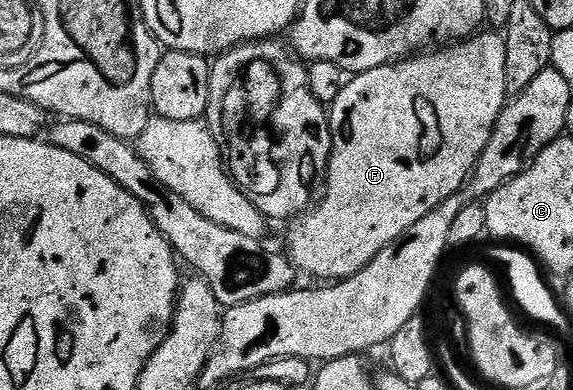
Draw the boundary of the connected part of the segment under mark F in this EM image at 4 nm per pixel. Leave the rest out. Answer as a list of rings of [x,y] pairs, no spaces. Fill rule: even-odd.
[[[498,31],[486,32],[437,51],[369,69],[347,80],[328,109],[332,151],[324,192],[313,208],[289,222],[286,233],[284,249],[299,274],[319,277],[322,283],[356,275],[412,223],[424,219],[428,211],[440,207],[444,199],[456,195],[469,181],[484,147],[488,147],[496,119],[508,104],[504,79],[506,38]]]

